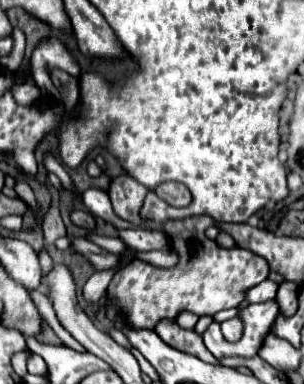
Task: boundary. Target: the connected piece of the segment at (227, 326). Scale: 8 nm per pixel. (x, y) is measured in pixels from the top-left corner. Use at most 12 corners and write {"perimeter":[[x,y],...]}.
{"perimeter":[[237,318],[221,324],[225,340],[241,338],[243,324]]}

